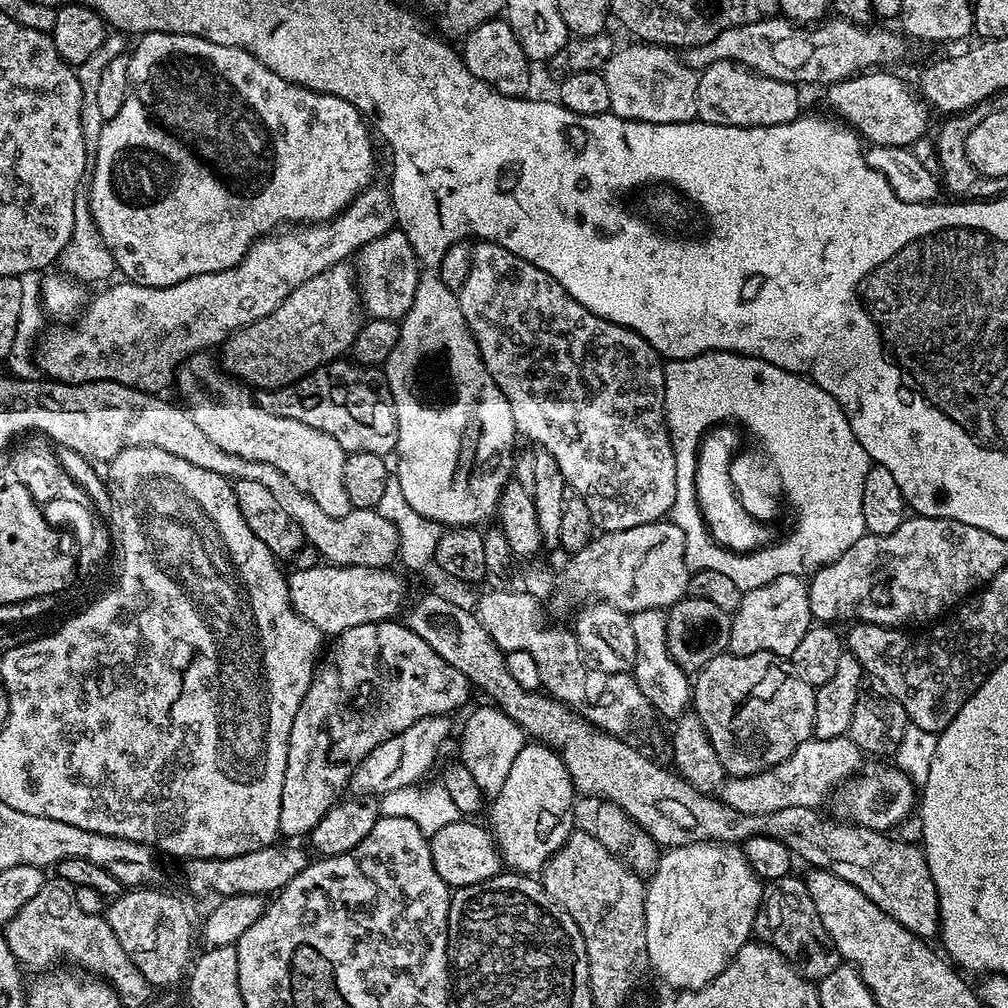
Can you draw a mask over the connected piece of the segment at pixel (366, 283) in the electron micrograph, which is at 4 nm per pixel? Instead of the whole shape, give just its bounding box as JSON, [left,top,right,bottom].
[354,230,422,322]

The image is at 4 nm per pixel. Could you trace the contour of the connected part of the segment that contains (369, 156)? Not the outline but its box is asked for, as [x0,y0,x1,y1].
[86,32,376,288]

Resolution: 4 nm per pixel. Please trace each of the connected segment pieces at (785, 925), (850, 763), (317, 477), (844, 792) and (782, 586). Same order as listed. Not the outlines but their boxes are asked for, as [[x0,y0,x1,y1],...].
[[754,874,842,982],[718,736,862,814],[174,355,353,518],[835,762,918,833],[727,576,814,658]]

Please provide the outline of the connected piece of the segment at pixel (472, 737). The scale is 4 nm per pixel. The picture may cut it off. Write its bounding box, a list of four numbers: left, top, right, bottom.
[459,706,526,798]

